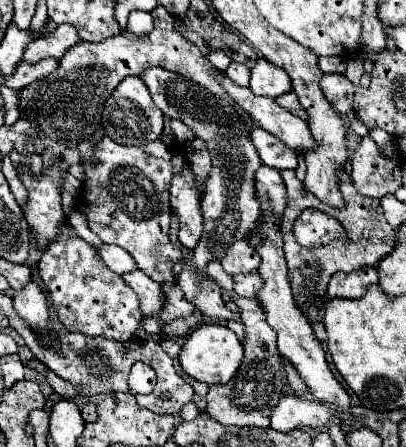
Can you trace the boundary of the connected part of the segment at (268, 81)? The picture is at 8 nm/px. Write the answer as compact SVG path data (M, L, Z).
M260 58L256 62L256 66L252 68L250 90L254 94L258 94L258 96L278 98L278 96L282 96L282 94L292 90L292 80L290 80L290 76L284 70L276 68L268 60Z

